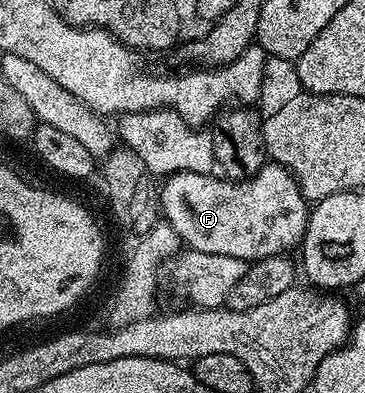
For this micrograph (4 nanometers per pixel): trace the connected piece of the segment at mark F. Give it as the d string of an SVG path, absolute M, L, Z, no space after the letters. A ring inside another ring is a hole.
M266 163L262 168L248 178L247 181L229 181L220 175L208 174L194 174L194 173L174 173L163 178L162 184L158 189L158 200L160 202L160 213L163 220L169 225L177 235L179 235L181 242L189 250L197 253L209 253L210 255L230 255L234 259L242 259L246 262L261 261L267 257L278 257L281 255L291 254L292 248L299 246L304 240L304 232L308 226L308 215L310 212L310 202L304 198L302 191L298 187L298 183L294 179L294 175L286 167L275 163Z

